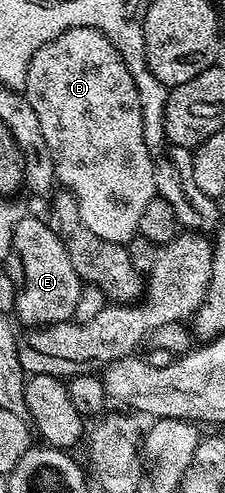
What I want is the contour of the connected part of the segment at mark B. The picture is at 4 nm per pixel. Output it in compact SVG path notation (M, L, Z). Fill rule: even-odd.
M69 28L61 36L54 38L49 44L35 53L33 60L29 60L27 65L27 85L25 87L26 98L33 106L37 114L38 123L41 124L41 132L44 134L45 144L48 145L52 154L52 162L55 165L55 176L58 185L62 189L68 190L75 197L75 203L79 209L79 215L83 221L83 226L93 232L93 236L101 236L101 240L126 244L137 237L141 216L145 213L145 207L149 205L149 200L157 197L155 188L155 162L151 159L149 148L145 144L145 128L141 120L141 100L139 99L139 89L125 64L125 60L113 48L113 44L97 28Z

